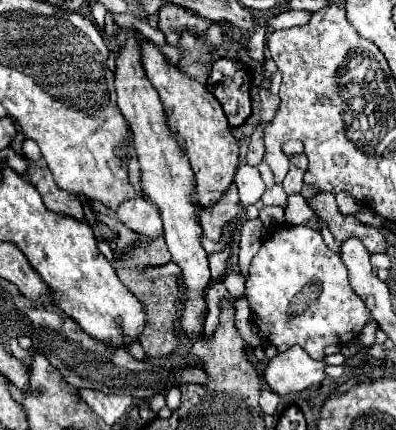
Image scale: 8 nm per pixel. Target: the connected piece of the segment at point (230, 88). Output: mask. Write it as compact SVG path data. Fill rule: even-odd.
M233 59L215 61L211 77L207 79L207 91L221 103L231 127L245 123L251 113L249 83L251 79L243 63Z

